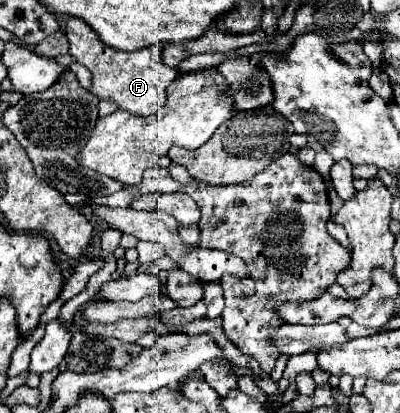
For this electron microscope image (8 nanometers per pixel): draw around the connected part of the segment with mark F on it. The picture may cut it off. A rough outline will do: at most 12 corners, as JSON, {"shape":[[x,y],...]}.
{"shape":[[71,16],[69,54],[91,70],[97,98],[157,114],[177,70],[163,44],[135,52],[103,44]]}

